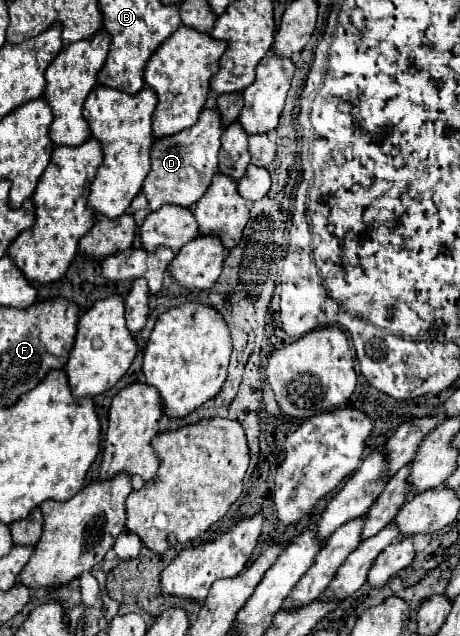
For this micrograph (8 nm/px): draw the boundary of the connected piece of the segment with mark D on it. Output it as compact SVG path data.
M203 109L197 123L191 129L185 129L173 137L165 137L153 143L151 147L151 171L143 181L143 193L149 201L149 207L161 209L163 205L179 205L193 209L195 203L203 197L211 185L213 175L217 173L217 153L221 145L221 117L217 111Z

